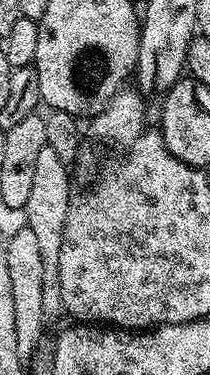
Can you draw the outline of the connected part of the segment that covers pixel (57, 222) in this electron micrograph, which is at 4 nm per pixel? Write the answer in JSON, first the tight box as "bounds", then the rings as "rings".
{"bounds":[23,147,71,317],"rings":[[[49,147],[39,152],[35,164],[35,178],[31,188],[31,198],[23,208],[24,222],[35,233],[39,244],[39,254],[43,260],[43,309],[46,316],[53,317],[63,308],[63,293],[59,289],[59,253],[63,245],[63,229],[67,225],[67,209],[71,198],[69,191],[70,164],[63,162]]]}

